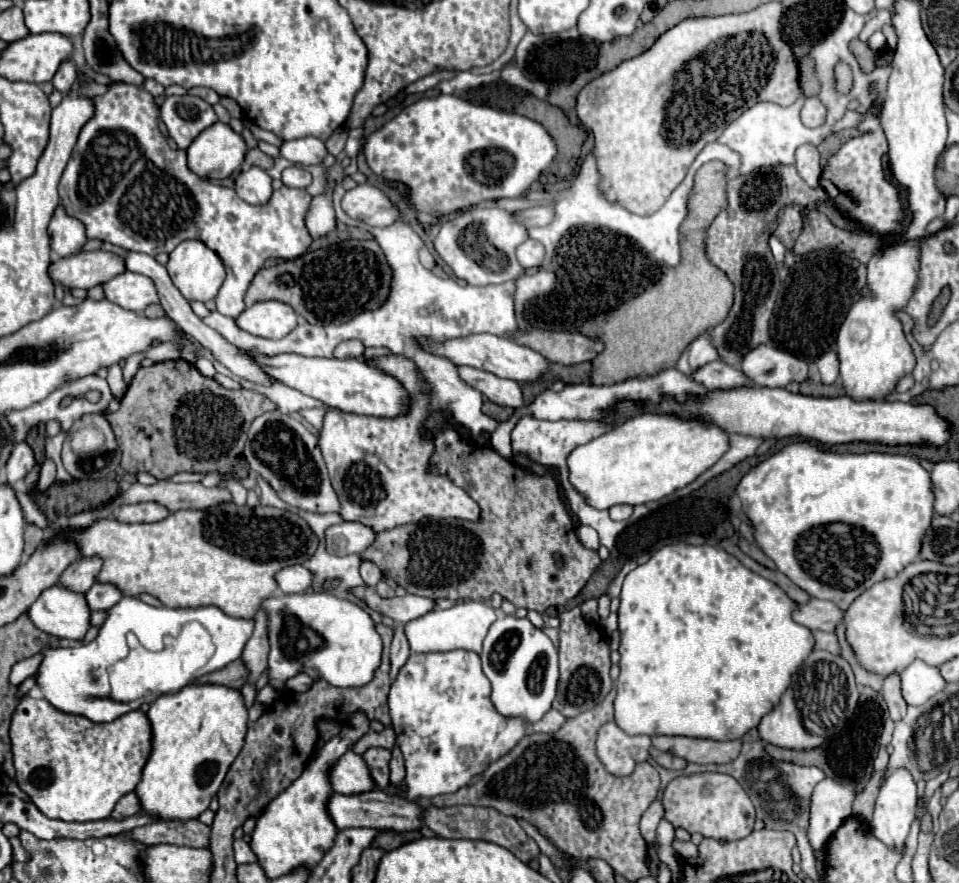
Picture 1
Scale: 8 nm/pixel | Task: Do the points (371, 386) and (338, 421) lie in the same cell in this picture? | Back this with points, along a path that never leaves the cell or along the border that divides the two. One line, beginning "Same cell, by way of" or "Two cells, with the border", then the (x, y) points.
Two cells, with the border (328, 408), (336, 408), (336, 410), (341, 410), (342, 412), (353, 412), (354, 414), (378, 418), (396, 418), (398, 416)

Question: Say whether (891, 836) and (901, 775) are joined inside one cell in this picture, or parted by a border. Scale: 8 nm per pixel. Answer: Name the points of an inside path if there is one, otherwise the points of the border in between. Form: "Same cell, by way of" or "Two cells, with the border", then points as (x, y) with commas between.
Same cell, by way of (903, 806)

